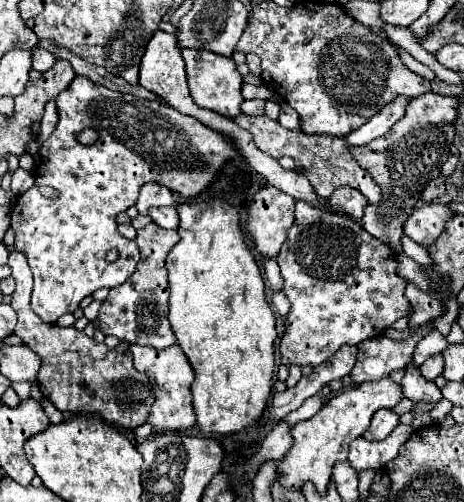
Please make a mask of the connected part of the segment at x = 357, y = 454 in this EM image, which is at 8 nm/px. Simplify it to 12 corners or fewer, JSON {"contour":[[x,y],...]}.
{"contour":[[397,425],[381,441],[357,437],[349,463],[361,469],[381,469],[397,457],[413,433],[411,425]]}

